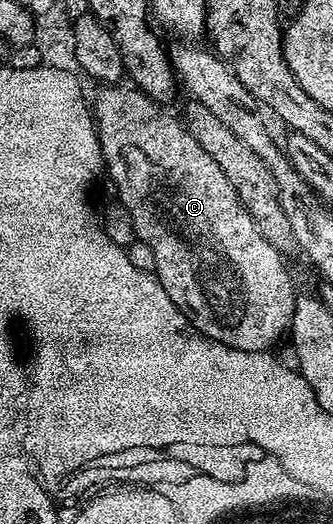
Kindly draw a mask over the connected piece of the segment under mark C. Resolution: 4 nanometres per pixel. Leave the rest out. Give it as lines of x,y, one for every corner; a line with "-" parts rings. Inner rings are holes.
102,86
97,89
99,92
92,96
94,127
98,130
98,141
102,147
105,171
107,173
110,171
110,176
114,179
115,186
118,187
118,196
122,199
119,200
121,207
126,208
132,218
135,237
152,246
152,251
155,254
154,272
164,286
168,298
172,298
172,302
176,302
178,309
186,315
188,322
192,322
192,326
196,326
196,330
200,330
200,334
220,342
224,346
232,346
236,350
248,350
249,352
264,352
273,349
272,346
277,342
278,335
281,332
283,335
289,329
290,320
294,316
294,301
296,299
294,284
290,281
290,272
286,269
285,262
282,261
285,260
283,253
268,246
264,234
260,234
260,230
256,230
256,222
252,222
252,214
248,214
248,210
244,210
240,198
236,198
236,190
232,190
232,182
228,182
224,170
220,170
220,166
216,162
212,162
208,150
204,150
204,146
200,146
200,142
196,142
196,138
192,138
185,123
179,117
177,120
176,117
169,116
162,109
165,107
161,103
151,100
137,88
122,87

